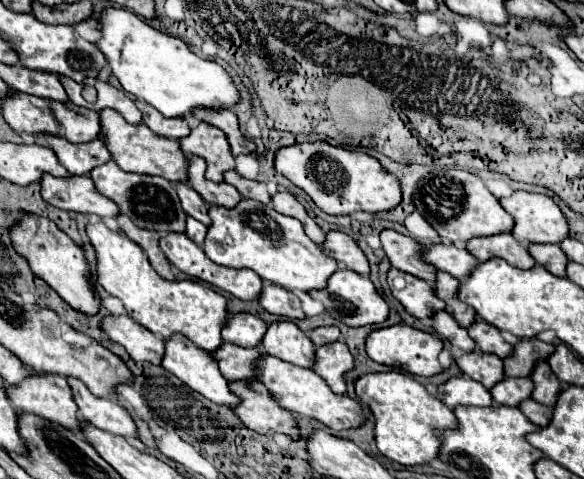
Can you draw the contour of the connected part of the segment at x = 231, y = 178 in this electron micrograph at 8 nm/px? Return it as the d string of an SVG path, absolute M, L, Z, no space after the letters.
M234 170L226 172L226 174L224 174L224 180L226 180L228 184L232 184L244 198L252 198L252 200L258 200L258 202L264 202L264 204L270 204L270 200L272 200L272 196L268 194L264 182L246 180L246 178L242 178L238 172L234 172Z

